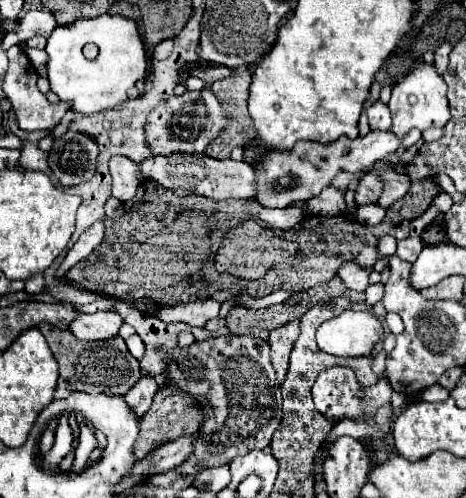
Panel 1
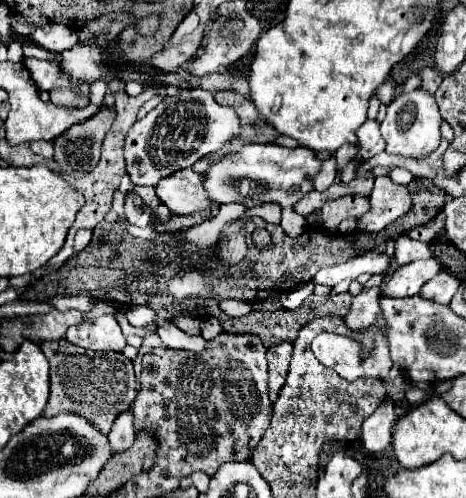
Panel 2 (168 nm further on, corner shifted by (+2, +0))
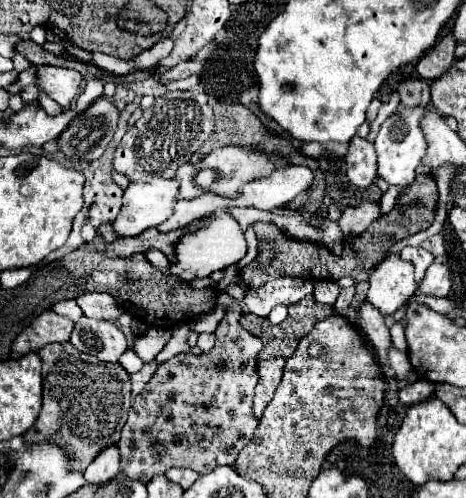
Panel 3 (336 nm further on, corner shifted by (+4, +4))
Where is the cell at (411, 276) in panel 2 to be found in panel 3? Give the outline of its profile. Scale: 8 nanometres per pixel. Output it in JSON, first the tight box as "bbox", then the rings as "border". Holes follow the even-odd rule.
{"bbox":[366,256,418,314],"border":[[[388,256],[374,270],[366,298],[380,312],[394,314],[394,310],[406,304],[416,290],[418,284],[414,280],[414,264],[404,262],[398,256]]]}

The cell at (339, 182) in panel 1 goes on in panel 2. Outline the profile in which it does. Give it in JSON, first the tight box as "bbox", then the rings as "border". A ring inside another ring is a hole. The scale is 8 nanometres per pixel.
{"bbox":[314,158,336,192],"border":[[[330,158],[330,160],[326,160],[322,164],[320,172],[316,174],[316,178],[314,178],[314,190],[324,192],[334,182],[334,178],[336,178],[336,160]]]}

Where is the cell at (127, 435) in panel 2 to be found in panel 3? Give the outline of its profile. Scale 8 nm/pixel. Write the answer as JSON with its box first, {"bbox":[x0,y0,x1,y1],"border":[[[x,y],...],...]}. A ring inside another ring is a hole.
{"bbox":[84,444,120,482],"border":[[[118,444],[106,446],[106,450],[100,450],[94,462],[84,470],[86,482],[108,482],[114,474],[120,470],[120,450]]]}

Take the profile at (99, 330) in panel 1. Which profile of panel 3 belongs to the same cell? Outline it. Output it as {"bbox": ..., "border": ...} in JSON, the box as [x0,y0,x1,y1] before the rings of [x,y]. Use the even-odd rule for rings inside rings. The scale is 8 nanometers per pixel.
{"bbox":[70,316,128,362],"border":[[[86,316],[76,322],[70,342],[84,354],[92,354],[104,362],[118,362],[118,358],[128,348],[126,336],[116,324],[108,320],[92,320]]]}

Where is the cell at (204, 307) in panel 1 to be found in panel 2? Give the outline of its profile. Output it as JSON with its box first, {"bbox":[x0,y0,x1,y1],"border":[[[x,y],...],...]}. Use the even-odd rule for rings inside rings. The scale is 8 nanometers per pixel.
{"bbox":[124,306,156,326],"border":[[[132,306],[124,314],[126,314],[130,326],[148,326],[148,324],[154,324],[156,322],[154,310],[150,310],[146,306]]]}

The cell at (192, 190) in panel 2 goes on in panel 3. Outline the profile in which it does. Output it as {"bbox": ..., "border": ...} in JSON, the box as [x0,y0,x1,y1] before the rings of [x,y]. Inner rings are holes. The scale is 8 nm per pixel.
{"bbox":[114,178,178,236],"border":[[[178,178],[130,182],[124,192],[124,206],[114,220],[114,230],[120,236],[138,236],[146,228],[168,220],[178,198],[178,186]]]}

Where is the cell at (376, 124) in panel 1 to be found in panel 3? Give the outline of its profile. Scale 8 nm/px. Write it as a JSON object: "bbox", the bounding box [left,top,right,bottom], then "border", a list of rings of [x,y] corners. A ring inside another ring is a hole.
{"bbox":[344,136,376,188],"border":[[[354,136],[348,142],[348,152],[344,160],[346,160],[346,174],[354,186],[366,188],[374,182],[376,154],[374,154],[372,142],[368,142],[366,138]]]}

